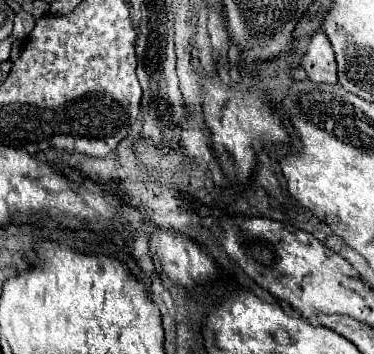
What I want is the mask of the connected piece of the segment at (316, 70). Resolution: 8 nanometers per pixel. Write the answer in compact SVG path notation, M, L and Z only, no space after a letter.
M315 32L311 36L311 42L307 46L301 66L307 72L311 82L317 82L317 84L319 82L327 82L327 84L337 82L337 64L335 64L333 48L323 32Z

